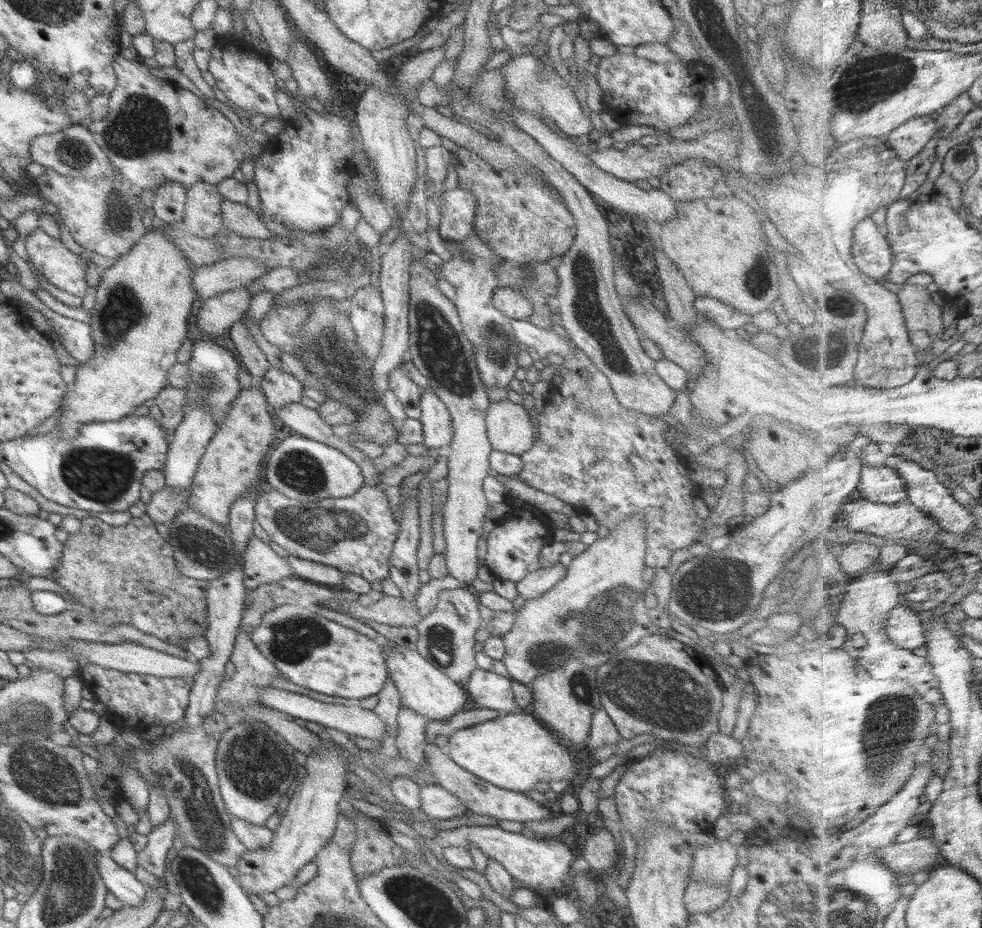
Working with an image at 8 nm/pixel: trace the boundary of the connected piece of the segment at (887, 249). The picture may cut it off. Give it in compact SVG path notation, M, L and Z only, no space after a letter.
M873 218L862 220L854 230L852 256L856 265L872 280L888 280L889 271L892 269L892 250L883 226L875 224Z

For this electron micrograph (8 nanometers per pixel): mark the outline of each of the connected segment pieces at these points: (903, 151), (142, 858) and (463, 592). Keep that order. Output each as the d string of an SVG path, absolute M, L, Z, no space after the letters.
M931 116L916 117L891 132L887 141L896 155L908 162L931 142L931 138L935 138L938 129L938 120L933 120Z
M170 818L159 826L152 826L145 835L146 845L136 854L136 866L141 866L155 878L162 879L165 856L171 848L171 840L175 834L175 827Z
M461 586L452 590L441 590L437 594L437 603L431 614L419 619L415 628L419 634L417 638L417 652L431 664L443 671L443 674L456 683L468 680L468 676L477 668L475 664L474 634L483 625L477 612L477 602L466 587Z

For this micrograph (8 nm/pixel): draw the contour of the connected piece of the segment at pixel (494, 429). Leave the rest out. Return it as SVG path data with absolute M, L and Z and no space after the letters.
M508 399L490 403L484 418L486 438L492 450L521 456L534 440L528 412Z

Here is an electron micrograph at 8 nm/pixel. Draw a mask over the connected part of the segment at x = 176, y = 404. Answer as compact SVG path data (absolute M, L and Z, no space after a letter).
M170 386L163 387L154 398L154 405L161 413L158 423L164 434L167 435L167 440L183 418L184 398L184 388L171 388Z

